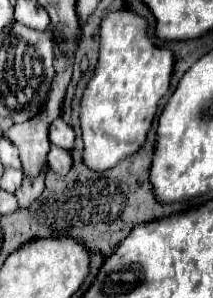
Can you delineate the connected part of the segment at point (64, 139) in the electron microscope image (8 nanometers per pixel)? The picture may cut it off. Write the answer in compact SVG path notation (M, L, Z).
M57 119L49 129L49 141L65 151L71 151L75 145L75 131L63 119Z

